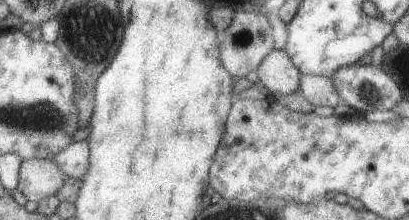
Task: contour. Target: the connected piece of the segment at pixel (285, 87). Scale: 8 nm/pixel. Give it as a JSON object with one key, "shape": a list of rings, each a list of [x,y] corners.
{"shape":[[[283,49],[271,50],[257,68],[258,80],[269,95],[288,95],[296,91],[300,83],[300,73],[288,59]]]}

